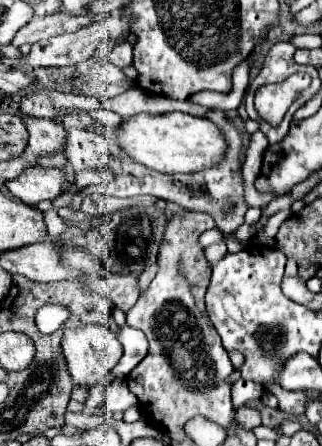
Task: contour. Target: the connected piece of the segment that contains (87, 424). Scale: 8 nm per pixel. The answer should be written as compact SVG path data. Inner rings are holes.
M66 411L65 424L72 425L81 429L94 428L102 423L101 418L96 415L87 415L85 413L73 413Z

